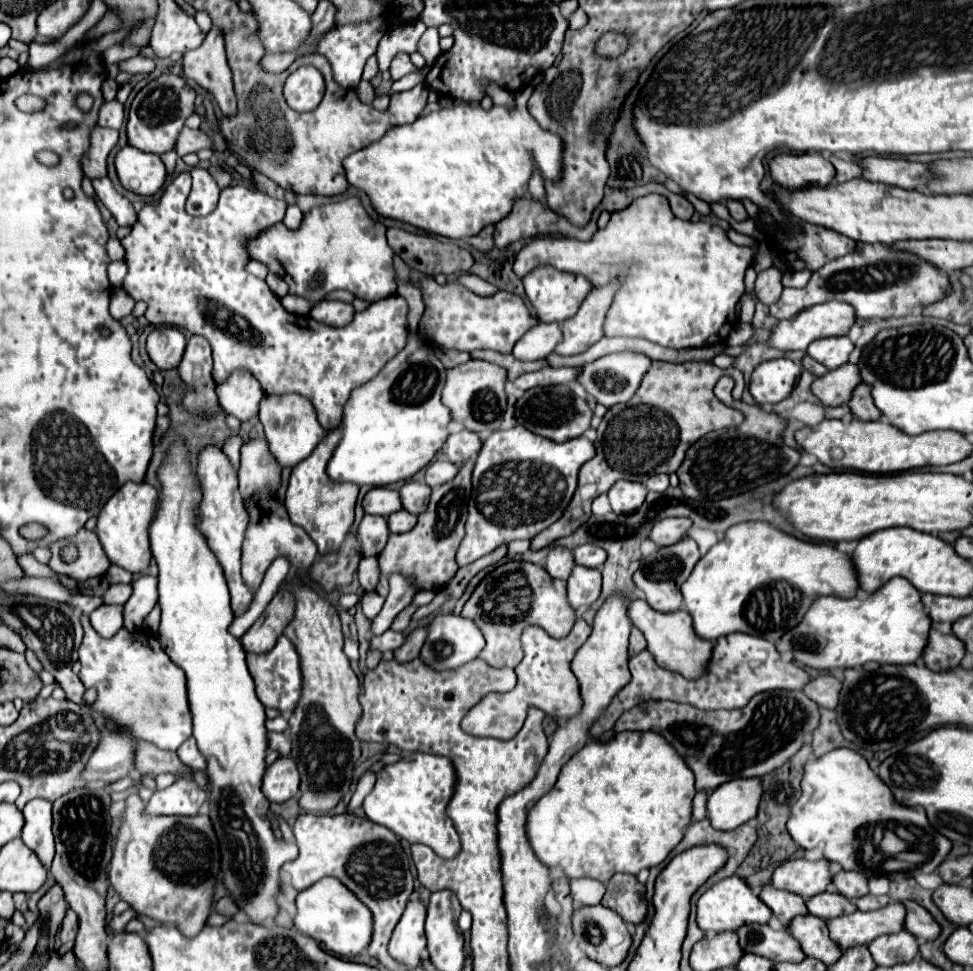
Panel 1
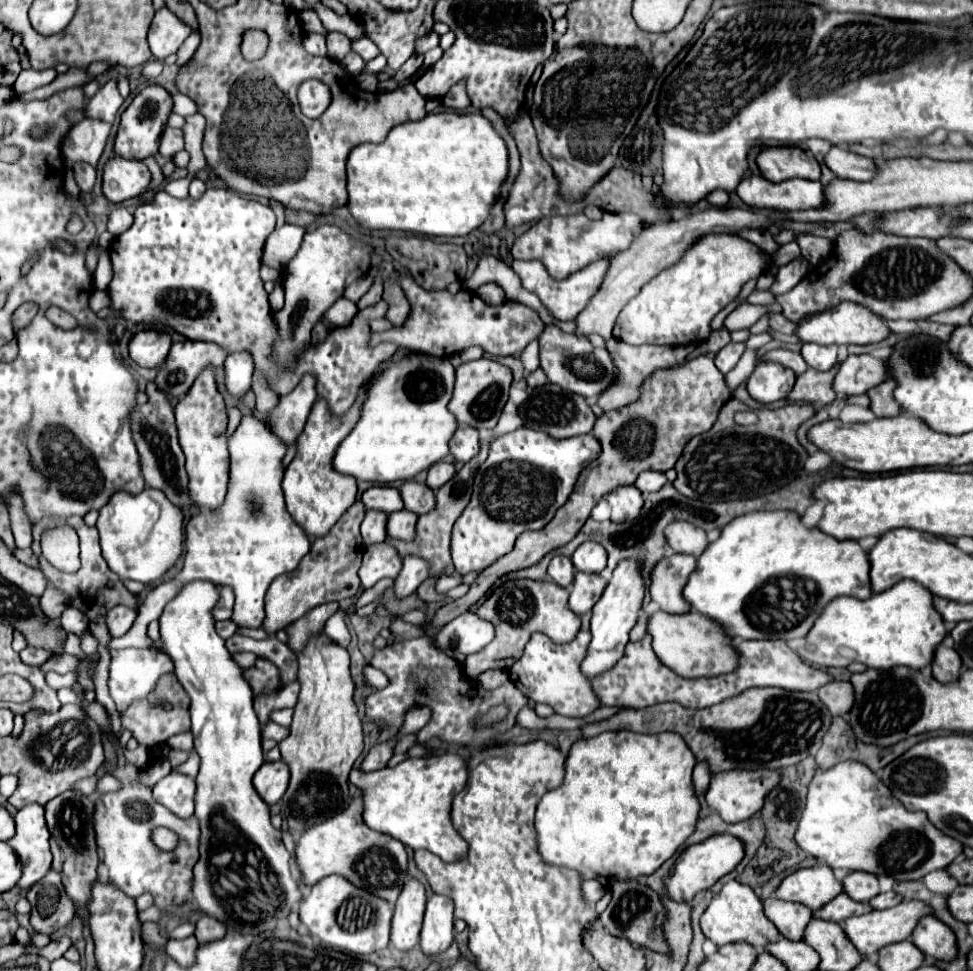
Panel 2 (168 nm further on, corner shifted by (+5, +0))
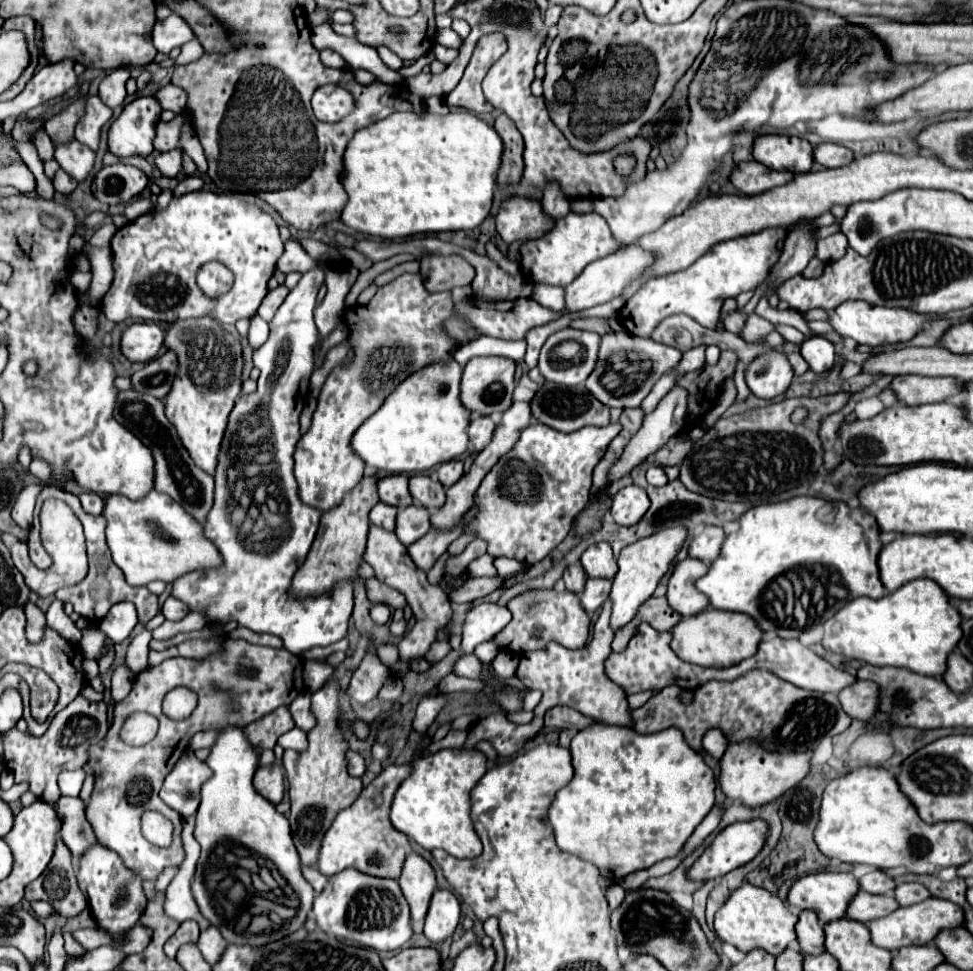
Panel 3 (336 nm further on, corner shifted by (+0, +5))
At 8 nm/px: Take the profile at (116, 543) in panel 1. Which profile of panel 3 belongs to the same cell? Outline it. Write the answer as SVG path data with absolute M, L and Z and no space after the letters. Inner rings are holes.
M154 489L150 495L138 501L126 499L122 495L108 497L104 517L108 519L106 539L112 559L132 587L144 587L150 581L174 583L190 571L222 565L222 555L204 535L202 525L178 503L174 503L174 499Z

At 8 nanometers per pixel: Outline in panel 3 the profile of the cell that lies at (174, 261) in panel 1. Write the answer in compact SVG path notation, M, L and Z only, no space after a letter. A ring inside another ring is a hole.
M200 189L172 199L166 209L152 209L120 227L110 249L114 281L100 305L106 319L114 323L126 319L174 323L174 319L198 319L212 313L220 323L234 325L238 319L256 315L284 243L274 219L256 205L238 199L234 193ZM206 261L222 261L234 271L236 283L230 293L208 299L200 291L196 273Z

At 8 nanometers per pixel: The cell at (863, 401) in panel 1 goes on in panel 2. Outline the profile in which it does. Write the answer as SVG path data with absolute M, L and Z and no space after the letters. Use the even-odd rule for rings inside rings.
M885 380L883 384L867 390L867 396L871 400L869 408L873 410L873 414L877 418L887 418L887 416L897 416L901 412L901 408L897 408L897 404L893 404L893 398L891 398L891 392L893 392L893 382L891 380Z

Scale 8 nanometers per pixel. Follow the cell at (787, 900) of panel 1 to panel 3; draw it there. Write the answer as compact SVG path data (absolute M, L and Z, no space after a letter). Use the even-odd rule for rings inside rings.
M802 911L796 923L798 943L806 955L822 955L824 947L824 929L818 923L818 917L812 911Z

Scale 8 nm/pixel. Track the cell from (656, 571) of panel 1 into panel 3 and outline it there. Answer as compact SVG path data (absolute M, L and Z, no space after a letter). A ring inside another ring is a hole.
M684 559L680 563L676 563L674 573L668 581L668 603L674 611L678 611L682 617L692 617L698 615L700 611L704 611L710 605L710 599L702 593L696 591L694 583L698 581L698 577L706 575L708 567L698 561L698 559Z

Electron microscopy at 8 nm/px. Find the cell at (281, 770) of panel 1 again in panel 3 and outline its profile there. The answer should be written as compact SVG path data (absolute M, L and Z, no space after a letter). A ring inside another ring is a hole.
M274 763L270 767L258 767L254 773L254 789L272 805L278 805L284 795L284 773L282 765Z

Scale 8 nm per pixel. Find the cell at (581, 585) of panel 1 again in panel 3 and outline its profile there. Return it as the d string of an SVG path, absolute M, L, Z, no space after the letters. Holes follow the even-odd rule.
M588 579L586 581L580 601L582 601L582 607L586 609L588 615L592 615L598 607L602 607L602 603L610 595L610 587L612 587L612 581L608 581L608 579Z

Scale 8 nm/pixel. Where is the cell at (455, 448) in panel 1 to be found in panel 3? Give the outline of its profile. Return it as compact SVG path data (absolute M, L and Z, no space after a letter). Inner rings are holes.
M476 417L476 419L472 419L470 427L468 427L470 447L474 451L482 451L492 441L494 429L496 429L496 423L492 419L488 419L488 417Z

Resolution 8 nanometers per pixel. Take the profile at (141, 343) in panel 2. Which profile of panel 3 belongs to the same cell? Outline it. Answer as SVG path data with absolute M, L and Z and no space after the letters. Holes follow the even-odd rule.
M134 323L120 339L120 353L132 363L148 363L164 345L164 331L156 323Z

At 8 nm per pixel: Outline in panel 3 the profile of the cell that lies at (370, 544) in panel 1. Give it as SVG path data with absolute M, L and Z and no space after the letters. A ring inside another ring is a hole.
M378 503L372 511L370 511L370 521L378 527L384 527L386 531L394 531L396 527L396 507L390 507L386 503Z

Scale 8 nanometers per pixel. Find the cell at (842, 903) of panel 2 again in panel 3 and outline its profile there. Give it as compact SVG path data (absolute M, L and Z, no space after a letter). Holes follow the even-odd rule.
M860 891L852 899L846 917L860 921L860 923L868 923L868 921L874 921L874 919L894 913L898 907L900 905L892 895L870 895L866 891Z

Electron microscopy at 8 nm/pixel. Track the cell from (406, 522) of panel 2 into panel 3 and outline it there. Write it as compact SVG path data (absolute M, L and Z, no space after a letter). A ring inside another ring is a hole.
M410 505L398 511L396 517L396 537L408 547L410 543L414 543L416 539L424 537L430 531L430 513L426 507L418 507L418 505Z

